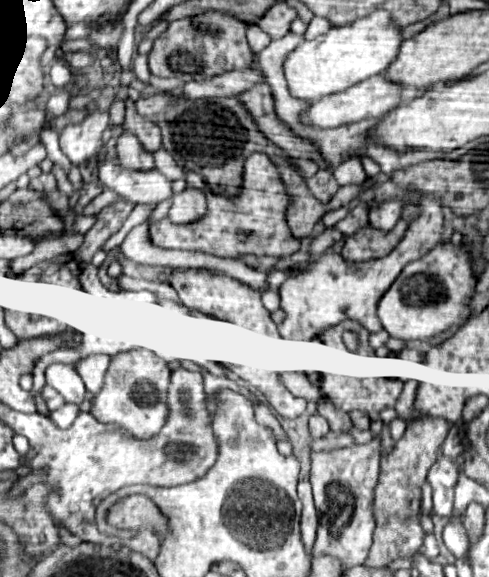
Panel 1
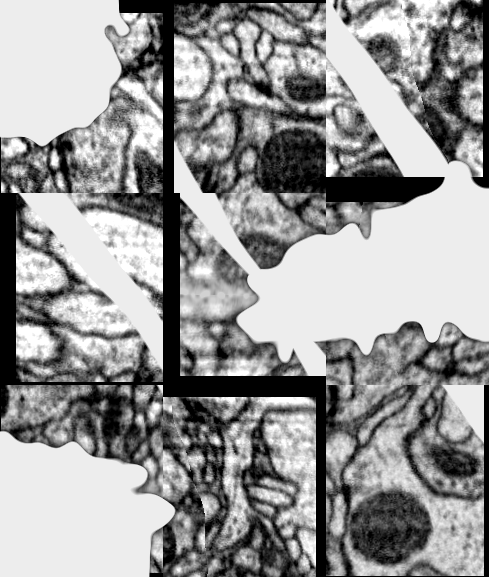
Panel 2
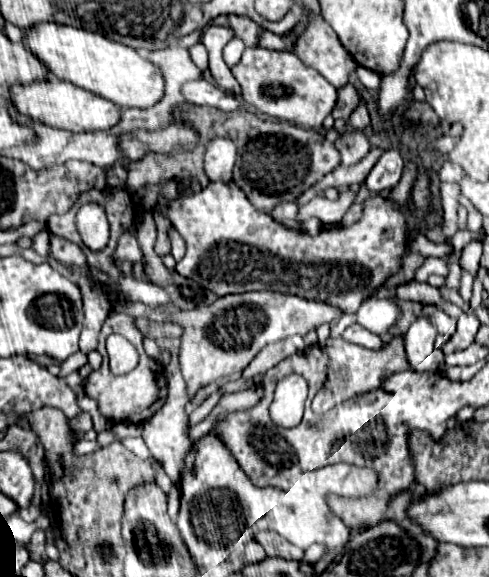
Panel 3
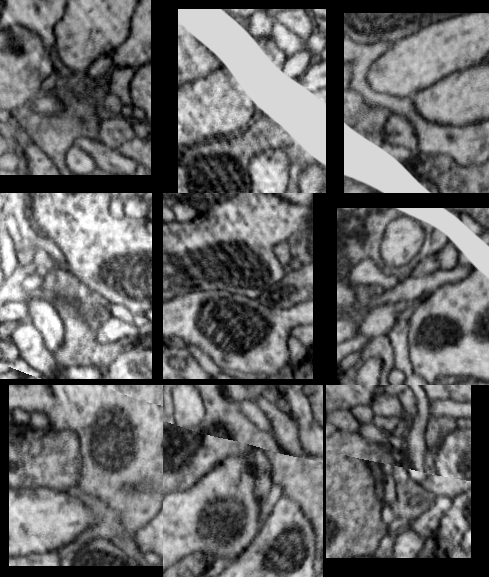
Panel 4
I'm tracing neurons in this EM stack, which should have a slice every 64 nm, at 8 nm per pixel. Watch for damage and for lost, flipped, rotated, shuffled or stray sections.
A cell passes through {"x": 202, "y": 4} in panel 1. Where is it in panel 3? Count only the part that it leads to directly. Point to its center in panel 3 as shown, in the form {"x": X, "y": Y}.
{"x": 248, "y": 30}

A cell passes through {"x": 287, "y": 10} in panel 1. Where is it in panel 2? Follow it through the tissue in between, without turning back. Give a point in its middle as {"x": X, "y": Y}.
{"x": 248, "y": 32}

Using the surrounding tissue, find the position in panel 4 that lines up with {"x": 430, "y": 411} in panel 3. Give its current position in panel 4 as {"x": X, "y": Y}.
{"x": 53, "y": 417}

